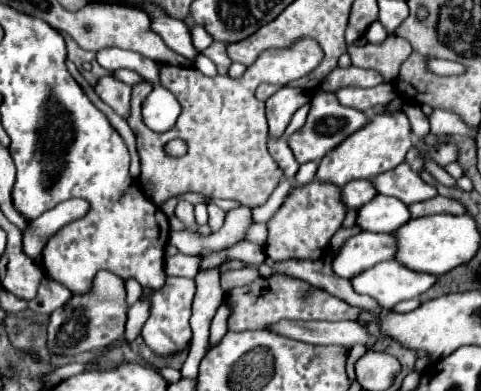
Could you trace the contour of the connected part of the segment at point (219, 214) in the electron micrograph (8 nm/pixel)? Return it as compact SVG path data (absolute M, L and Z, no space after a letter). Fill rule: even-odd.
M209 204L209 206L207 206L207 210L209 210L209 226L211 226L211 230L213 230L213 232L217 232L217 230L223 226L225 212L223 212L221 208L213 206L213 204Z

